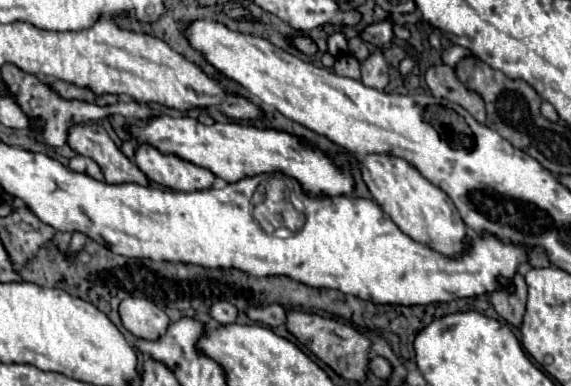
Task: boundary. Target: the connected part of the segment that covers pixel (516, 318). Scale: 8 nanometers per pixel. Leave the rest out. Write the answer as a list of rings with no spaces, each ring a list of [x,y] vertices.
[[[516,272],[516,276],[512,278],[512,284],[514,284],[514,292],[508,292],[506,288],[498,288],[490,294],[490,300],[496,308],[496,312],[504,320],[508,320],[512,326],[520,326],[524,310],[526,310],[526,282],[524,282],[524,276],[520,272]]]

